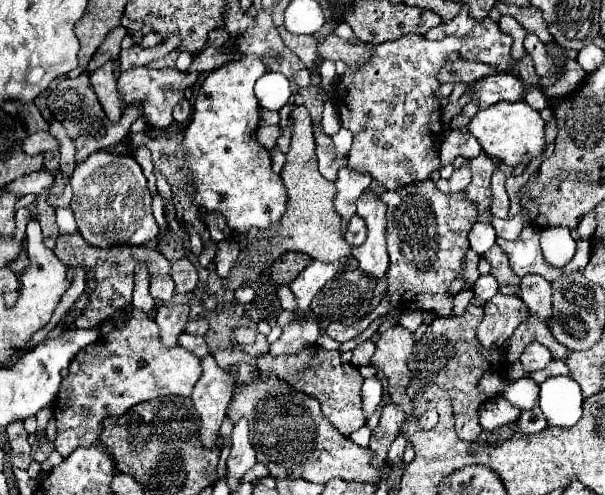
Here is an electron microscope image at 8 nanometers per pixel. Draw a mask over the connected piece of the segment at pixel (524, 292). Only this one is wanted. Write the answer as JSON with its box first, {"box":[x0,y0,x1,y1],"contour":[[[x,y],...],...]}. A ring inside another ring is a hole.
{"box":[519,274,551,322],"contour":[[[537,274],[523,276],[519,296],[529,306],[529,310],[537,314],[543,322],[551,318],[551,284],[545,278]]]}

